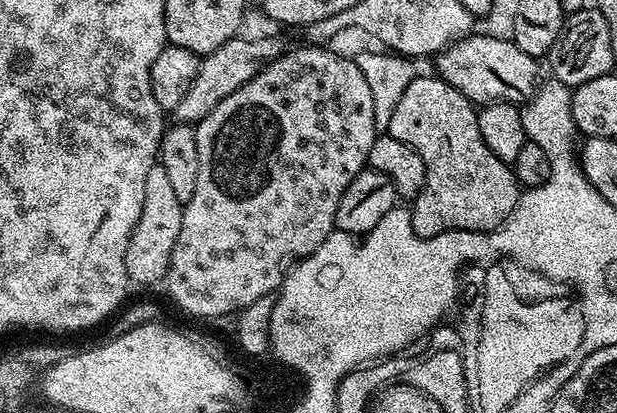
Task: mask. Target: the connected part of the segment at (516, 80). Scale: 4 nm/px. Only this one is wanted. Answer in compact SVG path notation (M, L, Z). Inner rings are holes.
M473 32L451 43L435 58L435 70L451 88L463 92L474 104L512 102L524 104L532 98L539 85L538 59L527 56L513 41L493 39L486 32Z

